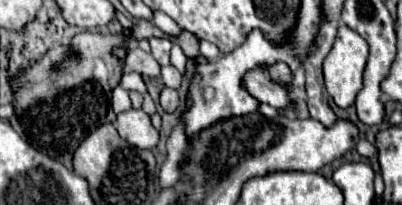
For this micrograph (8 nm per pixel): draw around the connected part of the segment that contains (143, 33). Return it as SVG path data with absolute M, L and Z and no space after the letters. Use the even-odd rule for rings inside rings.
M139 21L133 29L133 35L137 39L149 39L149 37L157 37L157 35L163 35L161 29L157 29L153 23L145 23L145 21Z

